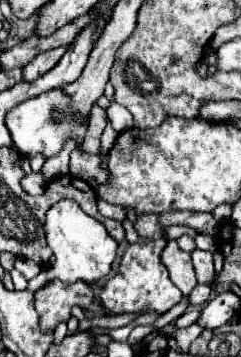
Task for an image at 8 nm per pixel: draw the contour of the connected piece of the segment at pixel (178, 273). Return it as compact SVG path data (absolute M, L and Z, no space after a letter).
M169 240L161 252L161 260L169 270L171 282L183 292L183 296L189 296L189 292L197 286L197 276L193 270L191 254L179 250L175 240Z

